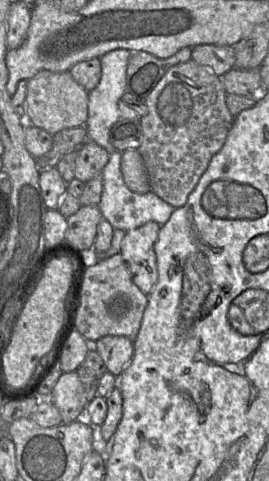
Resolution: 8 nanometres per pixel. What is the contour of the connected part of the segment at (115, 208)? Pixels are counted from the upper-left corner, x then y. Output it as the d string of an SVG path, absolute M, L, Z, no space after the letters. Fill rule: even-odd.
M117 150L111 153L101 173L103 190L98 207L102 213L102 218L106 219L114 229L122 229L124 231L137 228L149 221L163 225L168 221L175 208L152 191L144 194L130 191L124 182L121 172L121 156L122 152Z

